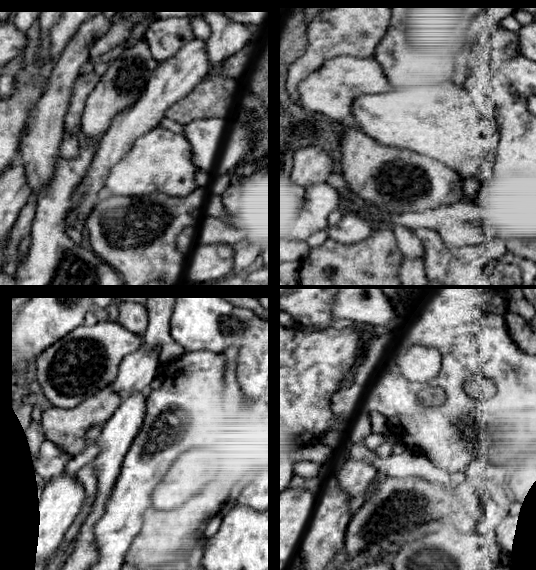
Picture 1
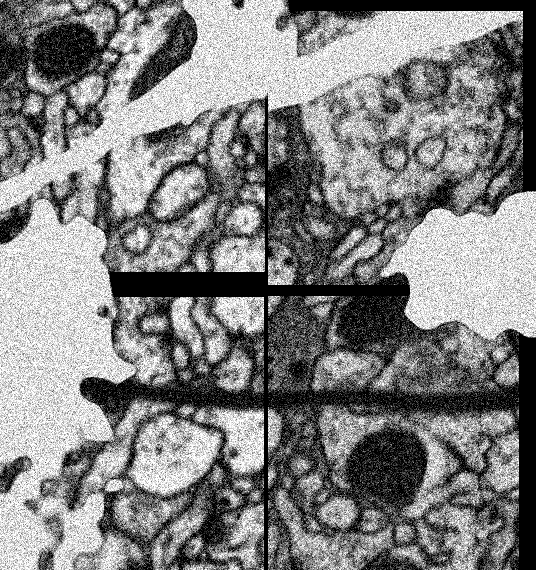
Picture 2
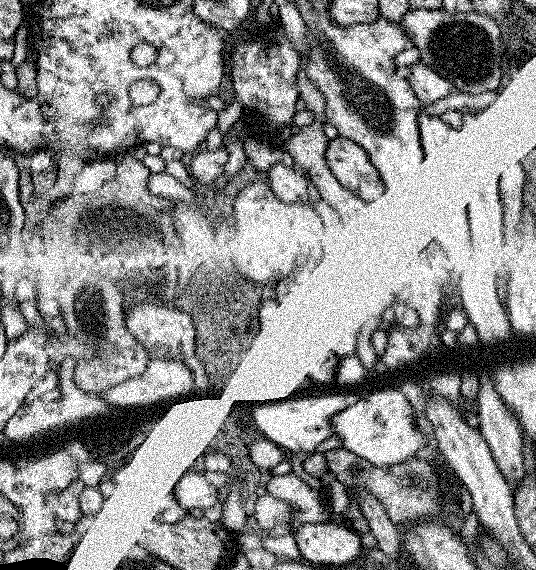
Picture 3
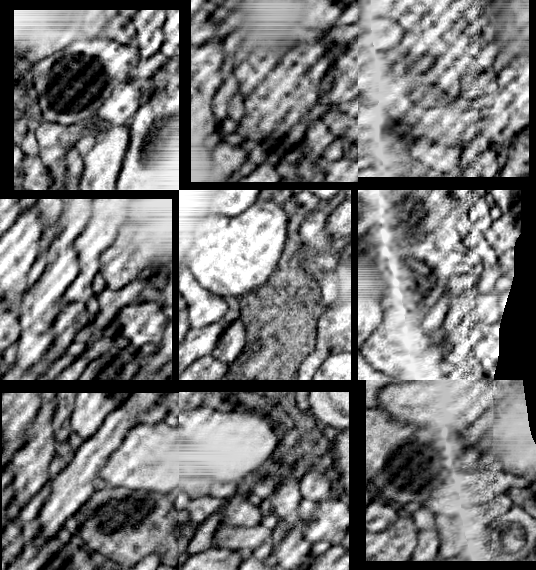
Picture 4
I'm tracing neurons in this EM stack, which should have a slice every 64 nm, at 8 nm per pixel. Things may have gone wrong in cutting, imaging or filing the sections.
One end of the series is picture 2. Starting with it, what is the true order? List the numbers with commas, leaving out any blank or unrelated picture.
2, 3, 4, 1

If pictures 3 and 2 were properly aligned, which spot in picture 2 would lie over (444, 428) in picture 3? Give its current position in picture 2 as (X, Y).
(91, 457)

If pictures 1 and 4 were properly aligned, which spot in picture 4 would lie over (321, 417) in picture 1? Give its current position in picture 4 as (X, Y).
(308, 124)

